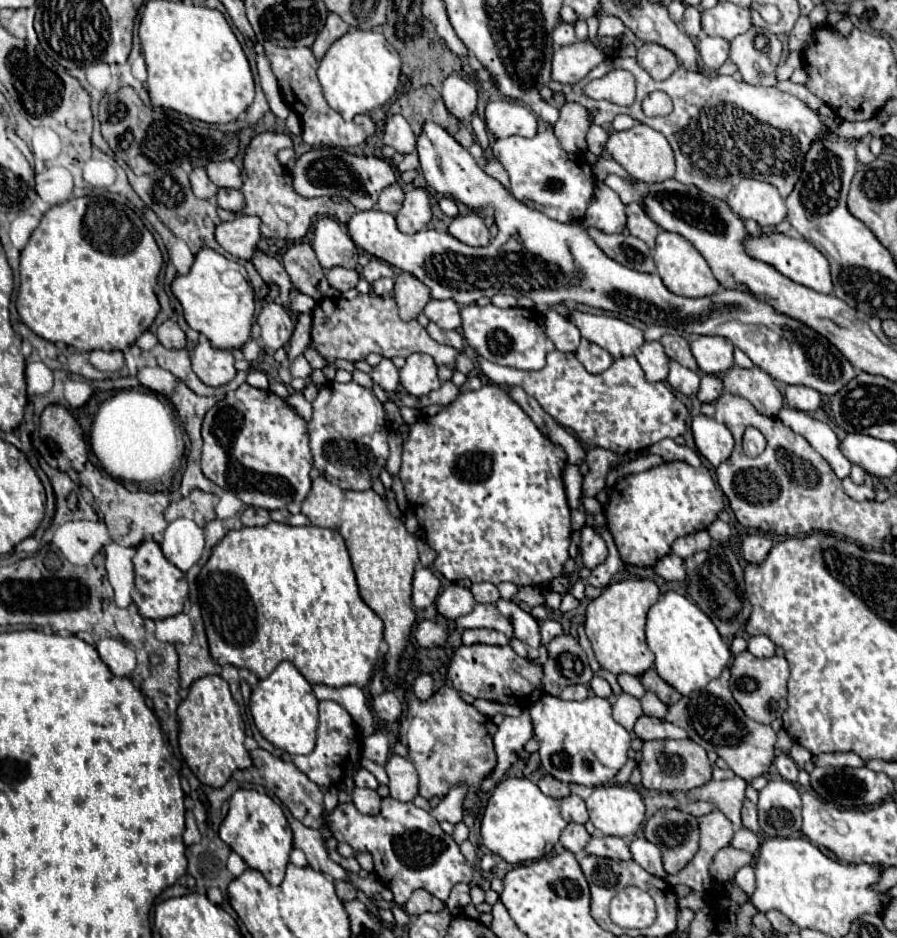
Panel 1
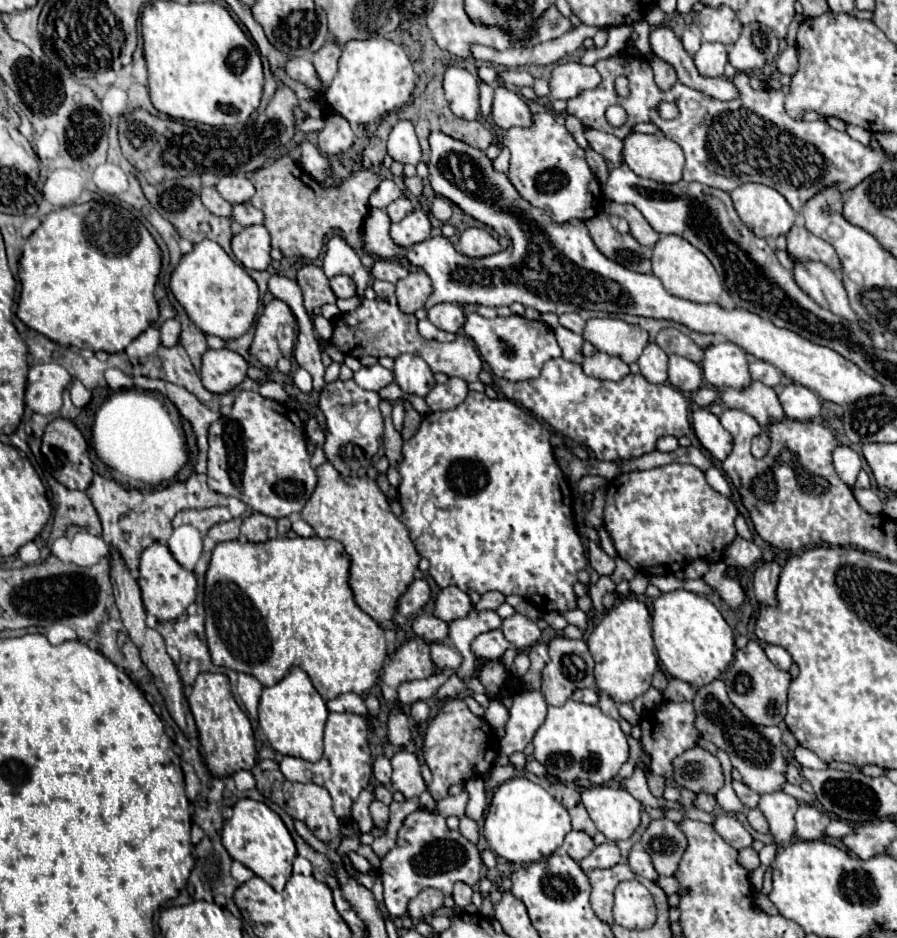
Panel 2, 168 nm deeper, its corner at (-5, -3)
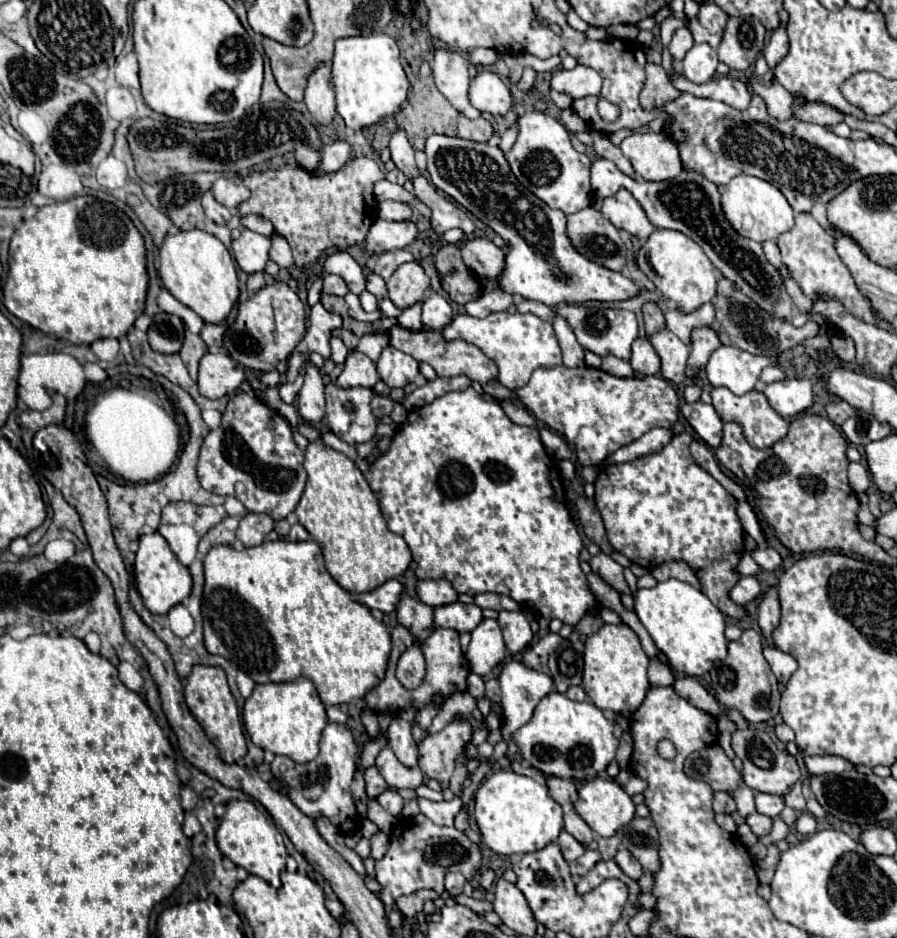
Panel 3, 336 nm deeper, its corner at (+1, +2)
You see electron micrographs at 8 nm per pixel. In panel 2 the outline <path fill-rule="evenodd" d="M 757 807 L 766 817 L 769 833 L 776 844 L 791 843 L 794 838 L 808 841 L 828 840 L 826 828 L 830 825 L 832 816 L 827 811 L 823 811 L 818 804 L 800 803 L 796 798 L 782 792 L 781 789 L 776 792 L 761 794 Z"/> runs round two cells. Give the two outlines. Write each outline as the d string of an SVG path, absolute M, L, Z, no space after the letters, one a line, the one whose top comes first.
M781 790L760 795L759 810L766 817L769 833L776 844L785 845L795 838L795 815L800 802Z
M800 803L795 819L795 838L808 841L828 840L826 828L830 825L832 816L818 804Z

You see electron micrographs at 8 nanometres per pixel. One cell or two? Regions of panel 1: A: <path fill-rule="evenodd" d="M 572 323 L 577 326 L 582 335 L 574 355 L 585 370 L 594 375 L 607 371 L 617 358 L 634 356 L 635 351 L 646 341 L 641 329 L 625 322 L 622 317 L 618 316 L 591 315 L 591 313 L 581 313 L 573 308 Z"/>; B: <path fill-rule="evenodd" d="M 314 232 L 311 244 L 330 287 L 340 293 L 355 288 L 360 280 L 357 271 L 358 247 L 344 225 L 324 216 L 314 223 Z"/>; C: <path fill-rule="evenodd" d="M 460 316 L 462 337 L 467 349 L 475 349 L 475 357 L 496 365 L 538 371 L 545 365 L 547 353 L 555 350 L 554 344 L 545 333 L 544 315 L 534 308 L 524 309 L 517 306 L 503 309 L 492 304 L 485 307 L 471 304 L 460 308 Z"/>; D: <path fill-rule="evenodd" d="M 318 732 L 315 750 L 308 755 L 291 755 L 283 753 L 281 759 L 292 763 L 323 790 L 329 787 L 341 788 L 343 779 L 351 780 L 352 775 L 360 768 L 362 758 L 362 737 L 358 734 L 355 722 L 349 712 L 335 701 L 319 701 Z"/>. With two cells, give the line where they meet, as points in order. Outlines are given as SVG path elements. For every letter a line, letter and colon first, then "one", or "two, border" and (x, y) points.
A: two, border (582, 338), (587, 338), (598, 344), (614, 359)
B: two, border (356, 269), (336, 265), (324, 270)
C: one
D: one

